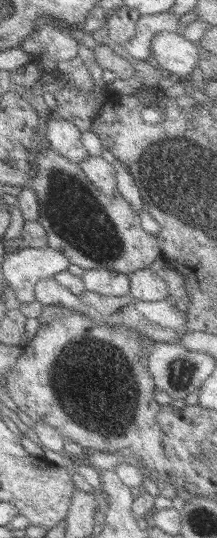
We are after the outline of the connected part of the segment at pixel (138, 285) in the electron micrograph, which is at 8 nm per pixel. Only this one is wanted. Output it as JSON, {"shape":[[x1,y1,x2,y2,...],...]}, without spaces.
{"shape":[[149,268,136,269,128,275,127,295,138,301,160,301,169,295,161,277,154,275]]}

